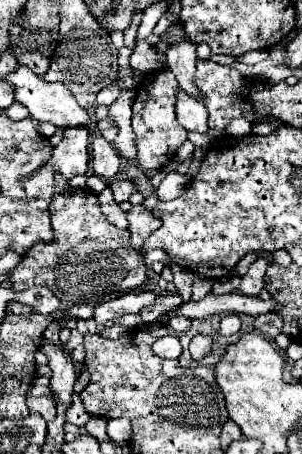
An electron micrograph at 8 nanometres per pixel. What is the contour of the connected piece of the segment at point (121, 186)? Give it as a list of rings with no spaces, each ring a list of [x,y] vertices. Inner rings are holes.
[[[127,179],[127,181],[113,181],[113,183],[109,183],[109,187],[111,187],[111,191],[113,191],[113,199],[115,199],[117,203],[127,201],[129,195],[135,193],[135,185],[131,185],[129,179]]]

